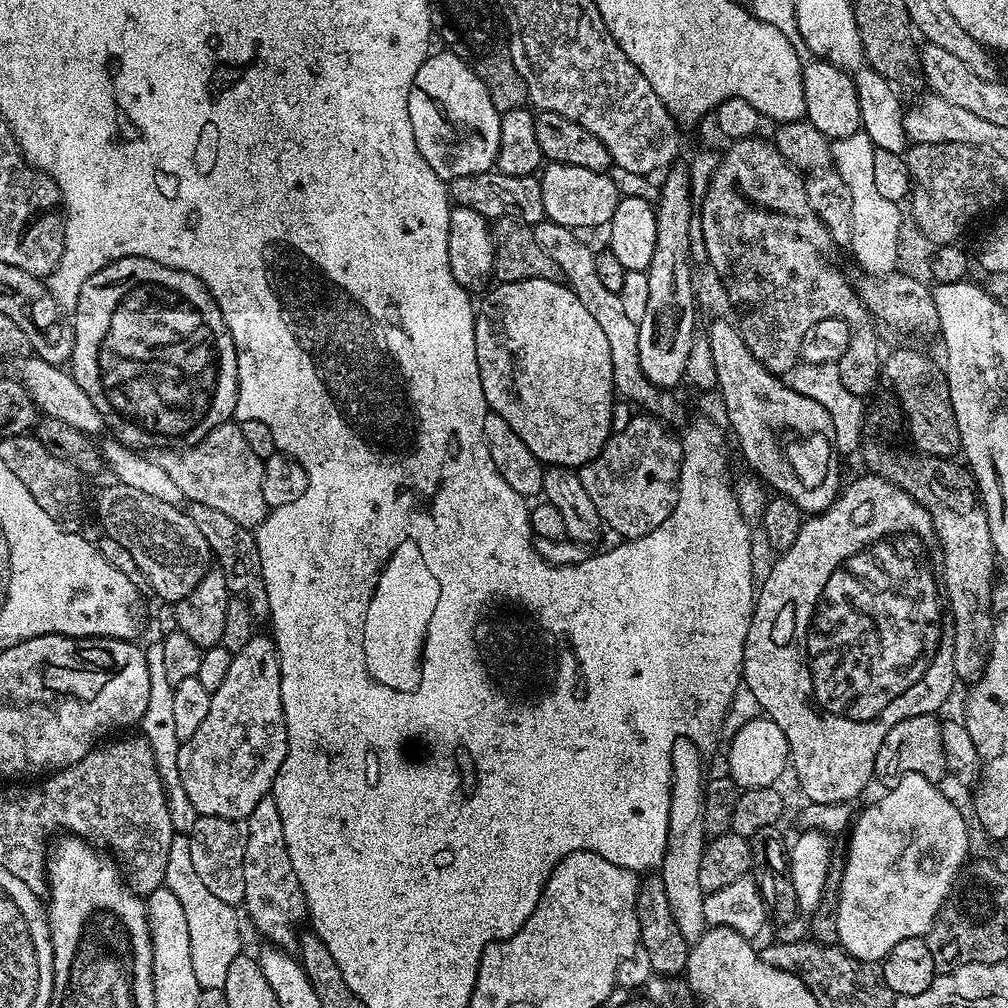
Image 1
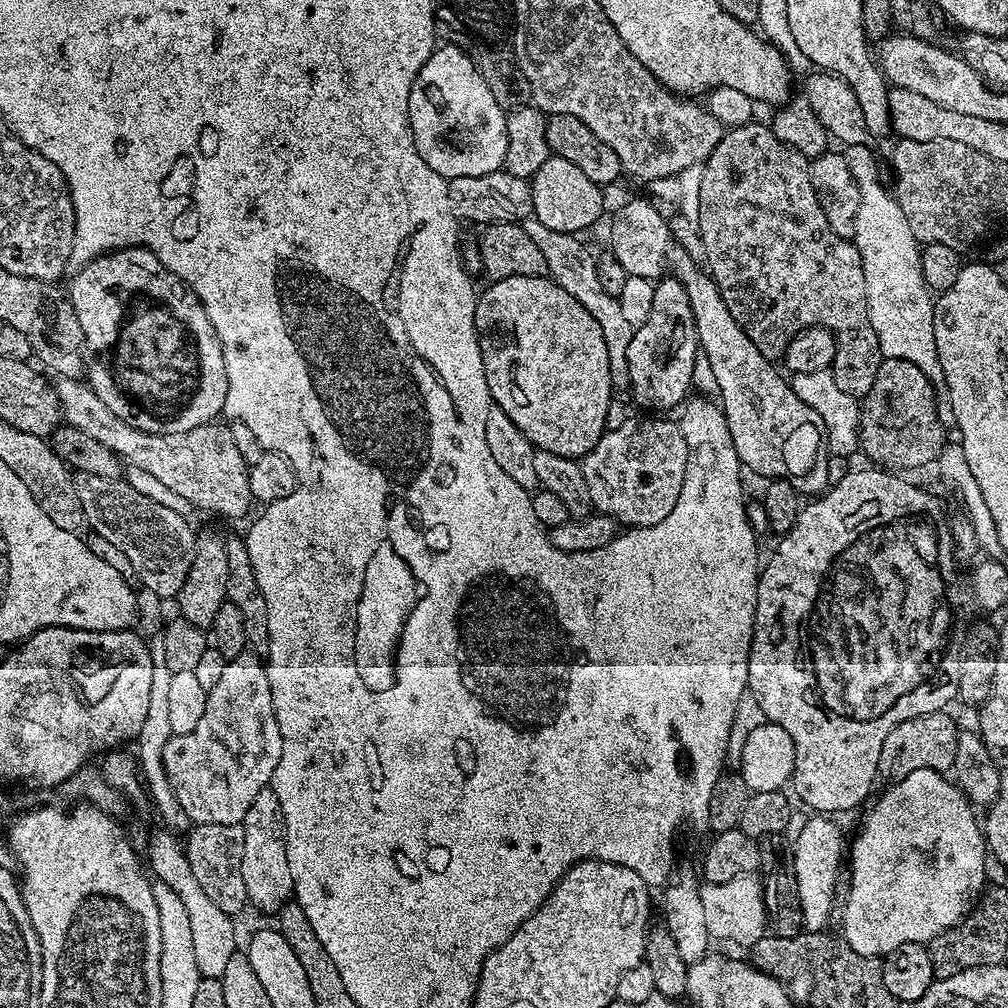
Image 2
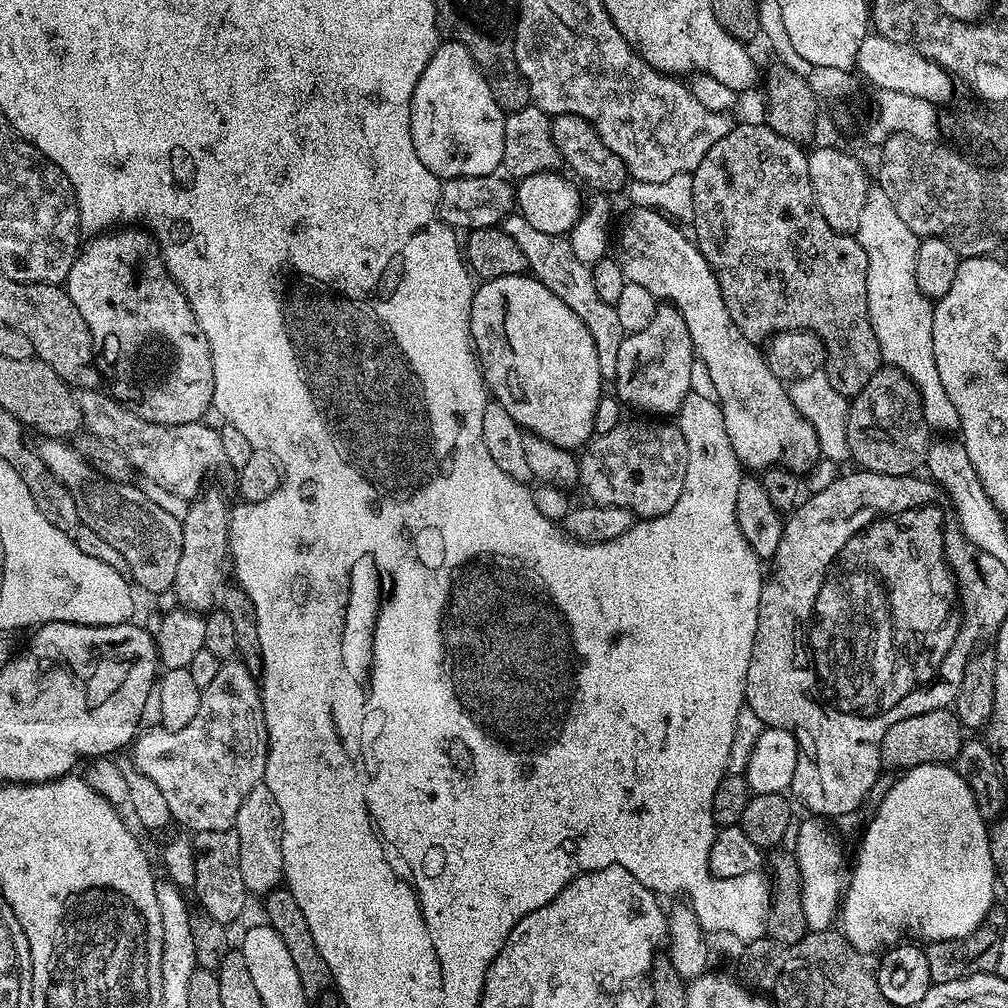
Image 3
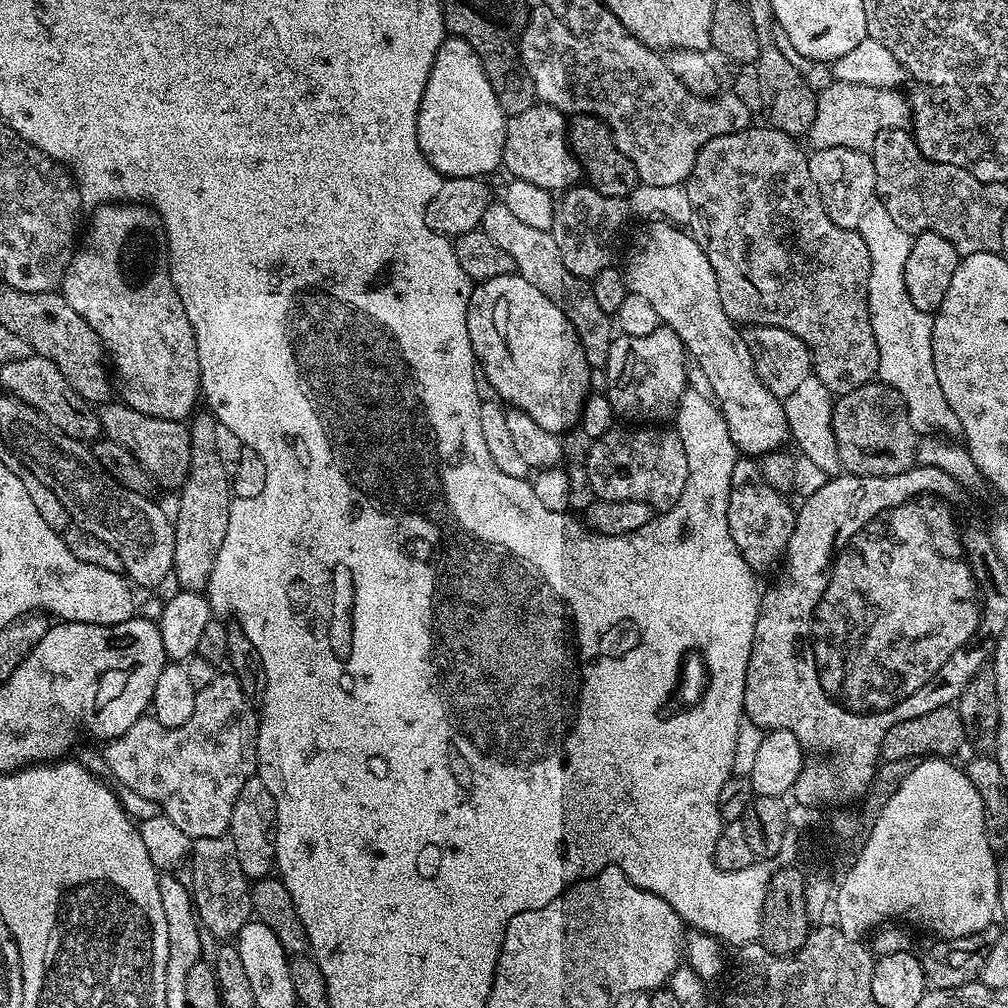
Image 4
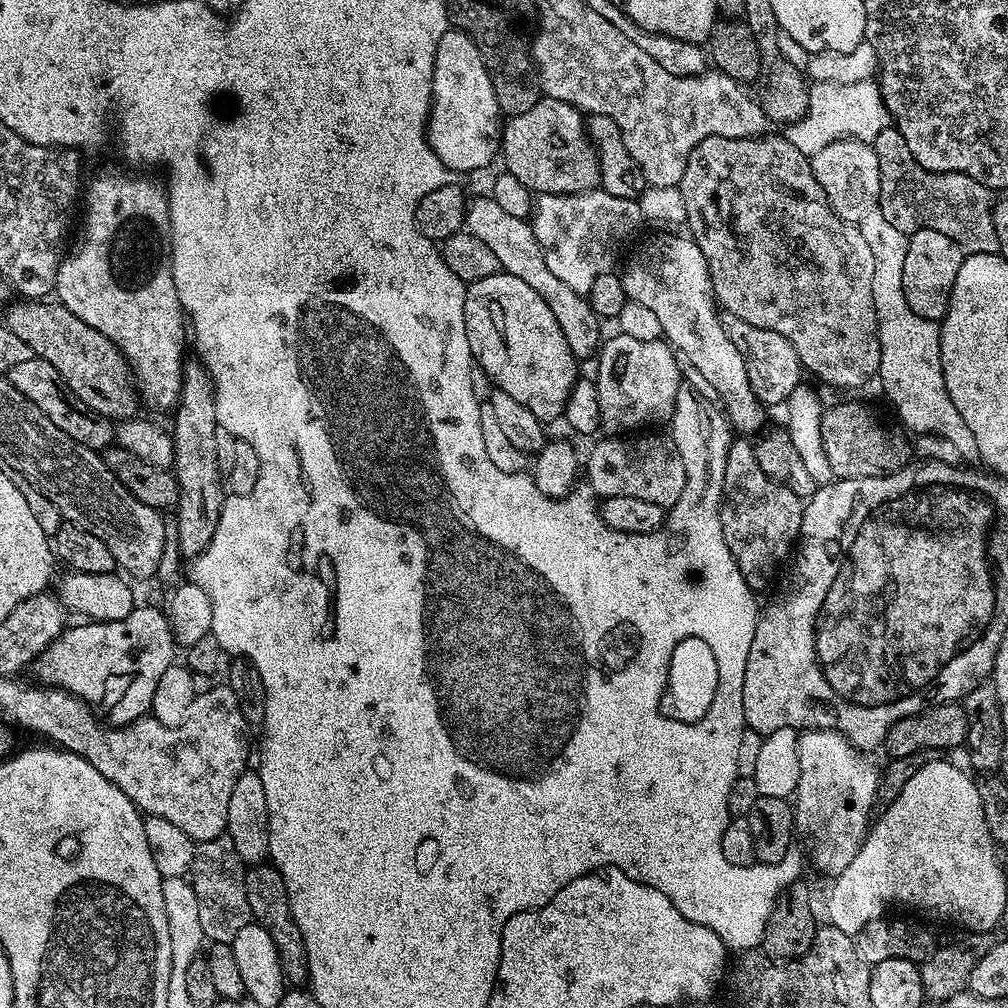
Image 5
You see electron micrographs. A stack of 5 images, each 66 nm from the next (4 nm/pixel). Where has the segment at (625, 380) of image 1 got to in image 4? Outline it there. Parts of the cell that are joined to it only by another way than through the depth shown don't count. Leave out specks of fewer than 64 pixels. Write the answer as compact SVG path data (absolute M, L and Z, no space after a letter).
M493 202L488 207L482 221L482 230L491 240L498 242L498 246L502 246L502 250L506 250L510 258L514 258L518 275L538 286L538 290L542 290L542 294L546 294L546 298L550 298L550 302L554 302L554 306L558 306L562 314L566 314L580 339L589 368L603 369L608 346L614 336L613 321L610 314L602 310L602 306L598 306L591 287L581 277L566 270L551 231L543 232L534 230L534 226L526 226L526 222L514 218L514 214L510 214L510 210L502 202Z

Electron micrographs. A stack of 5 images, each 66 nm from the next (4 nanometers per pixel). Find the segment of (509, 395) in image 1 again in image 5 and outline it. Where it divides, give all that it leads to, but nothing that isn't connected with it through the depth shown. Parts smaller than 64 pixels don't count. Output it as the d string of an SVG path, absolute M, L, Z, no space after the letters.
M503 270L490 278L471 281L467 290L466 338L479 371L481 368L499 391L534 410L534 418L559 421L578 379L578 361L542 294Z

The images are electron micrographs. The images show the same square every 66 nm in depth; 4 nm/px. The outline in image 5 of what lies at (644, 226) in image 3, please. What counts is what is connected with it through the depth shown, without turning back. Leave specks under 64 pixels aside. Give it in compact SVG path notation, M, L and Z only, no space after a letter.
M687 235L660 236L642 245L633 254L620 281L628 299L642 302L642 306L654 310L664 331L663 339L718 390L719 403L727 415L729 425L740 434L759 433L765 427L765 405L761 404L750 386L744 355L738 346L734 346L734 342L730 342L722 326L721 313L712 295L712 279L706 258L694 241Z

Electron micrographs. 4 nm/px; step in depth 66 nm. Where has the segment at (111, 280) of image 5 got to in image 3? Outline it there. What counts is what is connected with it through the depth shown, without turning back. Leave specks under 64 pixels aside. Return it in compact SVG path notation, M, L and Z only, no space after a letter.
M124 226L96 234L81 247L70 266L66 281L68 297L86 318L92 335L94 364L104 375L107 391L126 410L166 426L194 424L205 419L204 411L212 408L212 359L206 338L201 334L194 310L174 282L164 262L160 243L151 232L140 226Z

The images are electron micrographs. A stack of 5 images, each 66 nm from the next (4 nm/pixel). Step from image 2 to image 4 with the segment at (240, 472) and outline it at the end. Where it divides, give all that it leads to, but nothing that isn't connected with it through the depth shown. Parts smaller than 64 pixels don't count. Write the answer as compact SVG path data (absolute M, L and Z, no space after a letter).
M108 402L99 409L100 427L109 440L126 446L134 458L157 481L160 480L172 490L179 489L188 476L188 467L192 461L192 433L187 423L166 418L154 418L142 414L123 402Z

